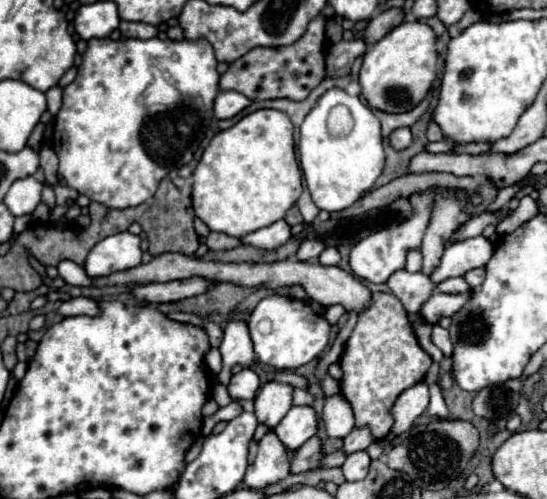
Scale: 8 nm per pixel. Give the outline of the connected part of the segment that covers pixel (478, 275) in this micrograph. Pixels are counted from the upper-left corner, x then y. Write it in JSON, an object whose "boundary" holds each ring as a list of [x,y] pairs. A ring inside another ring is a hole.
{"boundary":[[[472,269],[472,271],[468,271],[468,273],[464,275],[464,279],[466,279],[468,285],[470,285],[470,289],[476,289],[478,285],[482,285],[484,277],[486,277],[486,271],[484,271],[484,269]]]}

